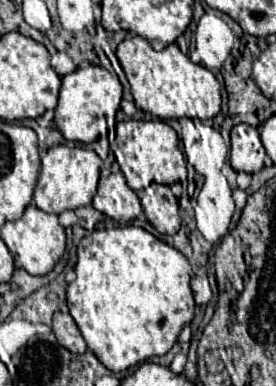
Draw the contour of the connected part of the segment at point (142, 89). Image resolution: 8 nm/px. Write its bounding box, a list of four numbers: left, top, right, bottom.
[117,36,221,120]

